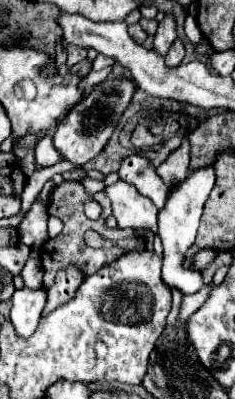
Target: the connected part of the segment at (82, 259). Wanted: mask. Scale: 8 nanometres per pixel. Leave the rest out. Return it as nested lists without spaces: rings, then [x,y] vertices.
[[[65,182],[61,186],[55,188],[53,192],[53,200],[51,200],[51,212],[55,216],[59,216],[63,220],[63,232],[53,238],[53,240],[47,240],[43,246],[41,246],[41,264],[43,264],[43,270],[45,270],[45,276],[43,276],[43,286],[45,288],[51,288],[53,286],[53,280],[55,280],[55,274],[67,266],[75,266],[83,276],[91,276],[95,274],[97,270],[101,270],[107,262],[113,262],[115,258],[119,258],[121,252],[125,252],[123,248],[89,248],[83,240],[85,232],[91,230],[91,226],[95,224],[93,220],[89,220],[83,212],[85,208],[85,202],[93,200],[91,194],[85,192],[85,188],[81,188],[77,182]]]

